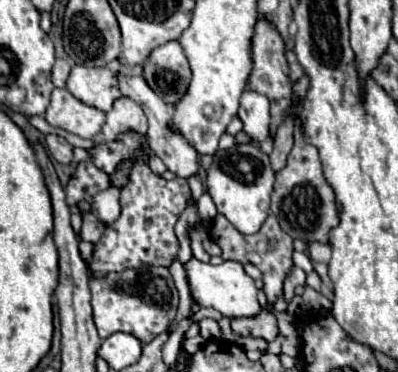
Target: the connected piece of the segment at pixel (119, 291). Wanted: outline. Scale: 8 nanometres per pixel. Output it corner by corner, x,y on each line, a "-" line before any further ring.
163,266
127,268
123,272
109,272
105,276
91,276
91,270
87,270
87,274
89,274
89,288
91,288
93,322
95,322
97,332
99,332
101,338
107,338
107,336
111,336
115,332
127,332
127,334
135,336
137,340
141,340
143,344
147,344
155,336
165,332
169,328
171,320
175,318
179,296
177,296
177,288
175,288
173,278
171,278
167,268
163,268

